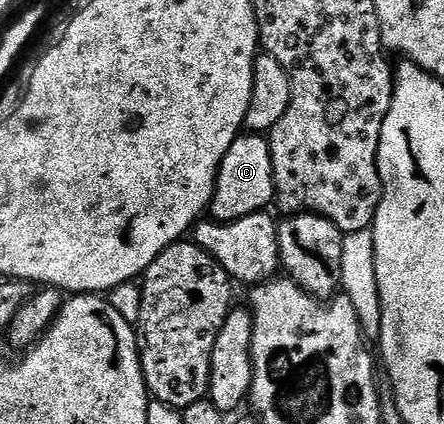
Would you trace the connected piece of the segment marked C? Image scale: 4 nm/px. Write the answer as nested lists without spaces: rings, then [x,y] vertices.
[[[238,135],[226,151],[216,171],[210,217],[213,221],[233,221],[267,210],[273,204],[276,185],[272,182],[272,149],[260,135]]]

